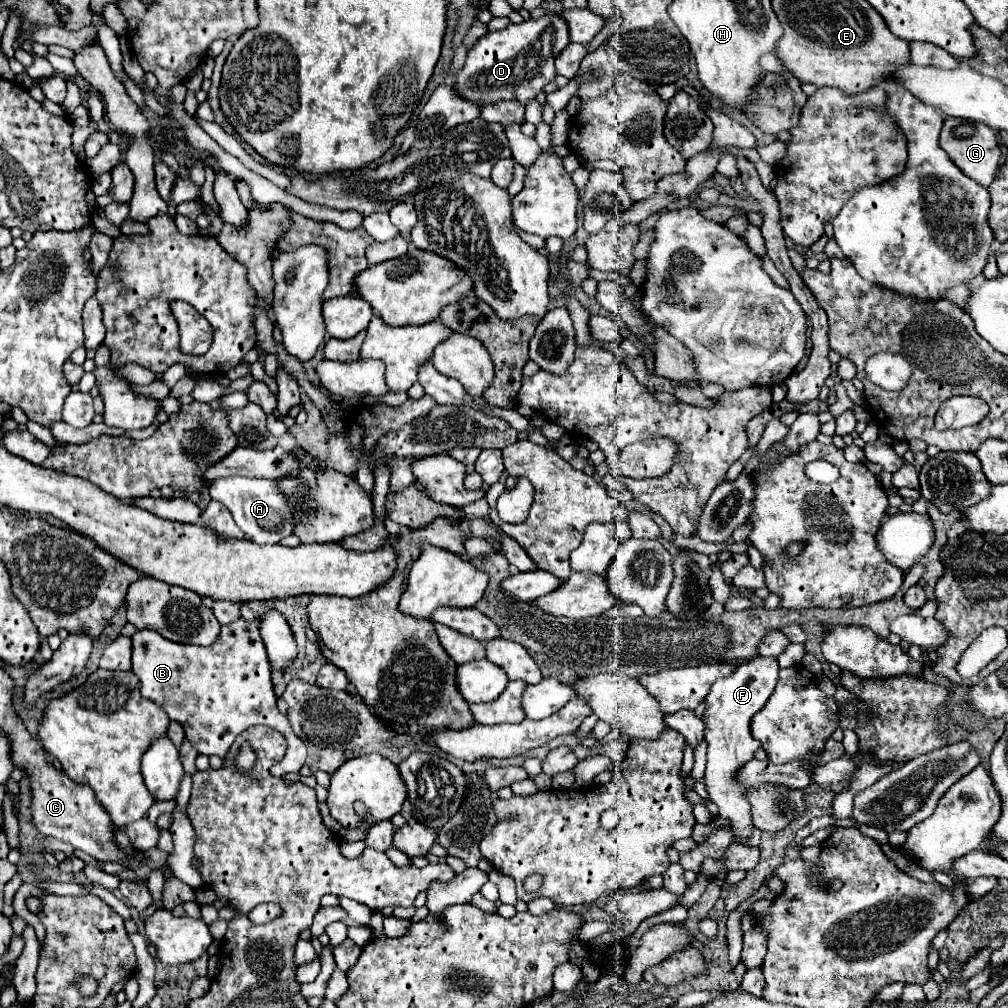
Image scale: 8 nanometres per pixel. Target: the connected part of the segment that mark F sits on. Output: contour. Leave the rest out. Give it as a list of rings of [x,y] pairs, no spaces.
[[[754,658],[738,666],[732,676],[716,680],[706,696],[704,710],[704,738],[708,740],[708,764],[706,764],[706,784],[708,798],[718,806],[720,816],[732,822],[732,832],[736,838],[748,838],[752,834],[752,818],[750,818],[750,802],[746,798],[746,786],[736,782],[736,772],[752,760],[754,750],[760,746],[750,734],[752,716],[764,708],[770,694],[774,692],[778,680],[778,662],[774,658]]]

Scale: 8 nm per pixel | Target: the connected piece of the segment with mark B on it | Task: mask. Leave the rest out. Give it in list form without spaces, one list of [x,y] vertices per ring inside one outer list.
[[[240,616],[224,624],[216,644],[208,648],[176,644],[164,640],[158,632],[138,630],[132,636],[132,648],[132,672],[142,682],[142,696],[156,702],[170,720],[184,728],[186,740],[198,754],[220,756],[224,760],[242,730],[252,724],[266,724],[278,730],[288,742],[286,756],[270,768],[270,774],[284,776],[288,772],[300,772],[306,762],[306,746],[288,726],[288,718],[276,708],[270,664],[258,622]]]

